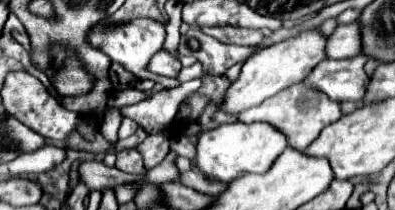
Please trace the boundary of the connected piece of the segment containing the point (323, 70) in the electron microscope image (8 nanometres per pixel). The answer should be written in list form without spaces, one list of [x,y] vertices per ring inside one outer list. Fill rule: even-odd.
[[[357,55],[343,61],[327,59],[311,71],[305,83],[317,91],[323,91],[339,103],[361,101],[365,97],[365,87],[371,79],[363,69],[367,59],[367,55]]]

